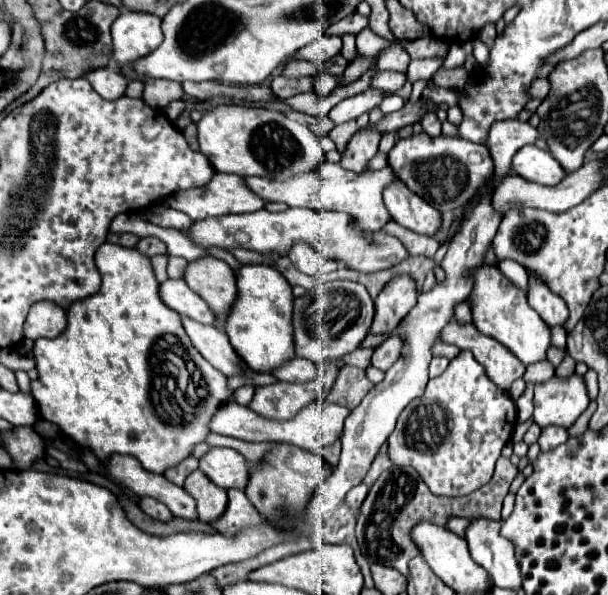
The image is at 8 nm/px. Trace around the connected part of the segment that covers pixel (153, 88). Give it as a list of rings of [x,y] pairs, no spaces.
[[[147,79],[143,101],[153,109],[165,109],[173,101],[181,101],[185,97],[179,83],[171,83],[165,79]]]

